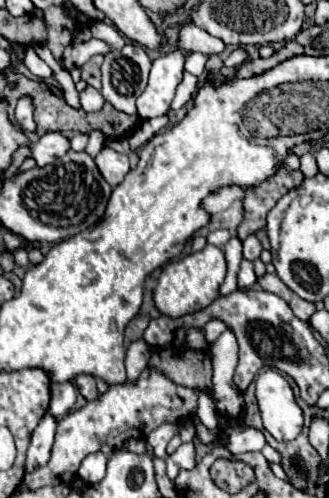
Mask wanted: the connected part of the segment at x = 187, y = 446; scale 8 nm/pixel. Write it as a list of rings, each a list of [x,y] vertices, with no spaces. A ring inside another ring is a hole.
[[[183,443],[173,455],[167,457],[167,475],[171,481],[177,477],[179,471],[183,469],[193,469],[195,467],[195,449],[193,443]]]

